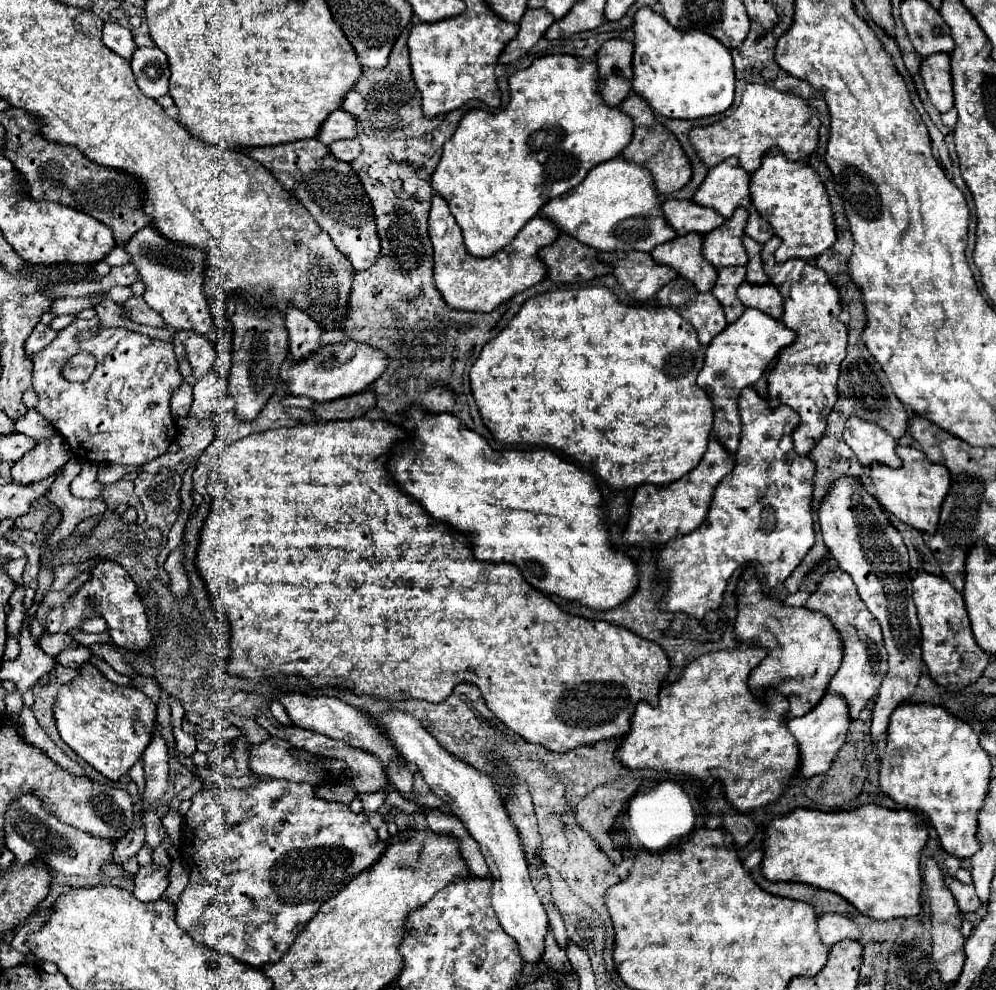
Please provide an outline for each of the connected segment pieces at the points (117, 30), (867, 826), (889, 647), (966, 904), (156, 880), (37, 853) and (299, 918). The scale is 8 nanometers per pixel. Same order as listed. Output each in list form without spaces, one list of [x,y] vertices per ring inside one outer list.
[[[114,21],[104,23],[104,37],[102,39],[104,39],[104,43],[106,43],[108,49],[112,49],[114,53],[118,53],[126,61],[130,61],[130,57],[138,49],[136,43],[134,43],[134,39],[132,39],[130,29],[126,29],[126,27],[122,27],[120,23],[114,23]]]
[[[862,805],[852,811],[816,811],[796,807],[788,815],[774,817],[764,827],[762,875],[768,881],[798,881],[818,889],[828,889],[852,903],[862,915],[874,919],[914,917],[920,913],[920,851],[928,839],[924,823],[908,809],[886,809],[880,805]]]
[[[844,475],[844,479],[832,483],[828,495],[820,503],[818,523],[830,555],[838,561],[838,567],[852,577],[860,599],[882,627],[890,669],[882,681],[872,711],[870,735],[872,743],[878,745],[886,733],[892,711],[914,693],[924,667],[920,651],[920,623],[912,601],[908,551],[900,531],[892,527],[888,511],[880,507],[874,495],[870,495],[854,475]]]
[[[946,877],[946,887],[952,891],[962,913],[972,913],[980,907],[980,899],[974,891],[974,885],[964,885],[954,877]]]
[[[140,867],[140,871],[134,877],[134,897],[144,903],[158,901],[168,889],[168,883],[168,873],[162,867]]]
[[[24,795],[16,803],[12,803],[6,811],[6,847],[16,855],[20,865],[28,865],[32,861],[42,861],[46,867],[60,875],[76,875],[76,877],[96,877],[102,873],[106,865],[114,865],[112,851],[116,849],[114,839],[96,839],[86,831],[80,831],[72,825],[58,821],[56,817],[44,811],[42,803],[34,795]]]
[[[258,779],[254,781],[250,787],[246,789],[234,789],[234,787],[216,787],[216,789],[202,789],[200,793],[196,793],[192,797],[192,807],[190,811],[184,815],[186,819],[186,839],[180,845],[182,857],[188,861],[190,865],[190,883],[186,885],[186,889],[182,891],[178,903],[176,903],[176,923],[188,931],[188,935],[198,941],[204,943],[210,949],[216,949],[218,953],[228,953],[234,959],[248,963],[252,967],[262,967],[266,963],[276,963],[286,951],[288,947],[294,943],[294,939],[302,933],[304,925],[316,915],[318,907],[332,899],[338,891],[342,891],[342,887],[346,887],[352,877],[360,875],[362,871],[366,871],[366,867],[372,867],[384,853],[384,849],[390,845],[388,841],[382,841],[376,833],[376,829],[370,825],[366,813],[352,813],[348,809],[348,805],[344,803],[336,803],[336,801],[324,801],[314,797],[314,787],[308,783],[296,783],[296,781],[278,781],[278,779]]]

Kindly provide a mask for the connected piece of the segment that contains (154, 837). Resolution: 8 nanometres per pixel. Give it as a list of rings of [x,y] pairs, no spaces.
[[[146,811],[144,813],[144,825],[146,825],[146,845],[154,851],[156,847],[160,847],[162,843],[166,843],[166,829],[160,821],[160,817],[154,811]]]

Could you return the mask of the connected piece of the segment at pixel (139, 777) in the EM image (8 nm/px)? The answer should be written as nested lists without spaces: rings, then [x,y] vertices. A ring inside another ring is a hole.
[[[140,760],[138,763],[136,763],[136,765],[132,765],[132,767],[130,767],[130,771],[128,771],[128,775],[130,775],[130,777],[132,777],[132,781],[138,785],[138,789],[140,789],[139,793],[143,793],[145,789],[143,761]]]

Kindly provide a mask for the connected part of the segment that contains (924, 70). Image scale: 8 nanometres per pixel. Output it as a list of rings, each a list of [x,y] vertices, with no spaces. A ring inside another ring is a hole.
[[[934,53],[924,57],[920,63],[920,75],[934,107],[944,113],[954,105],[952,97],[952,75],[950,75],[950,55]]]

